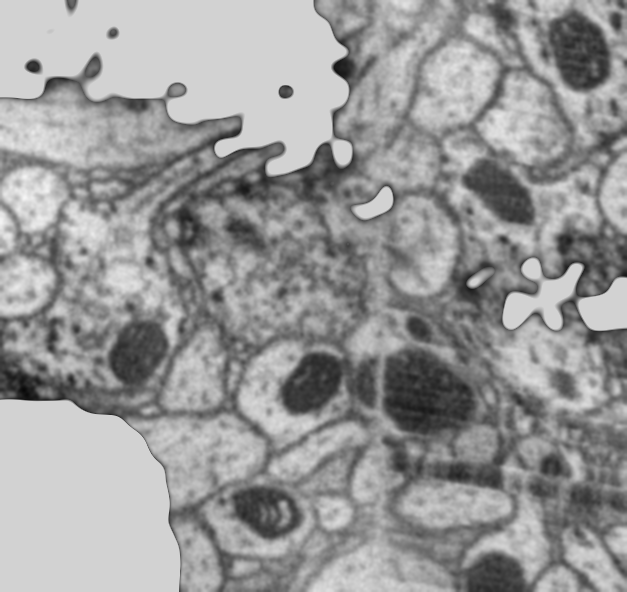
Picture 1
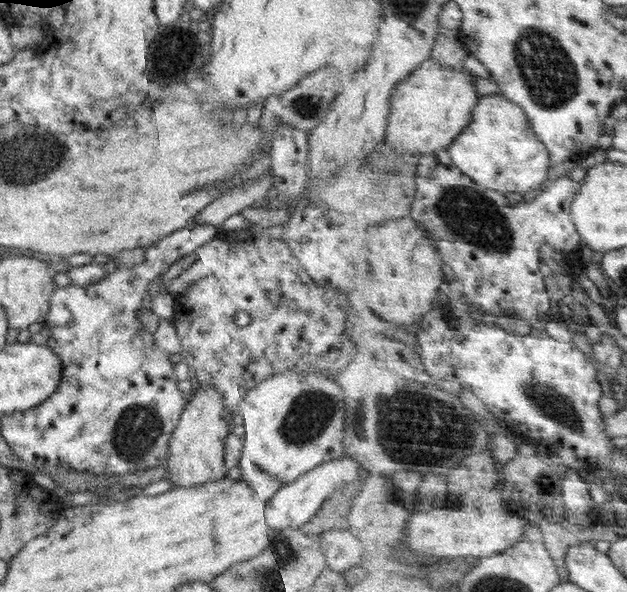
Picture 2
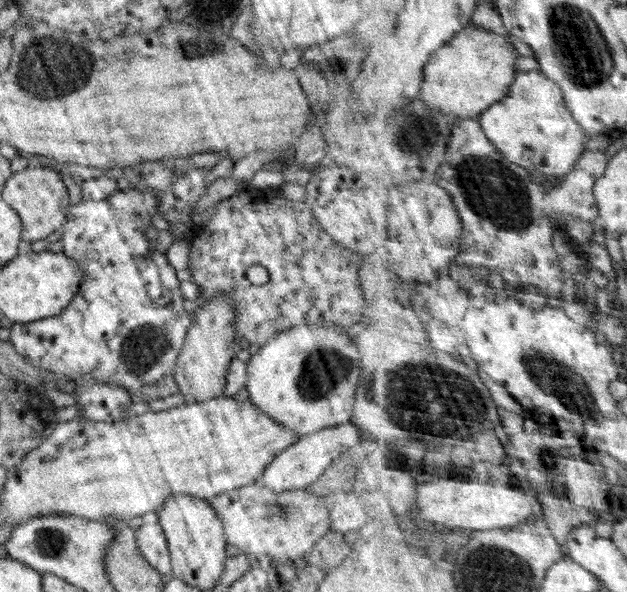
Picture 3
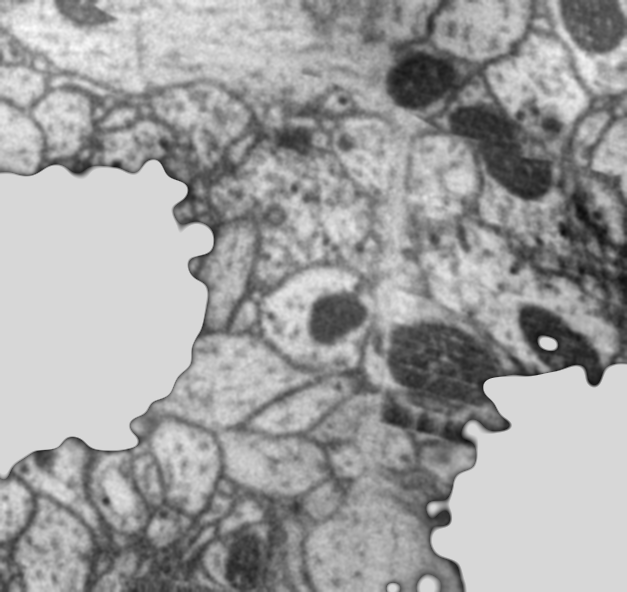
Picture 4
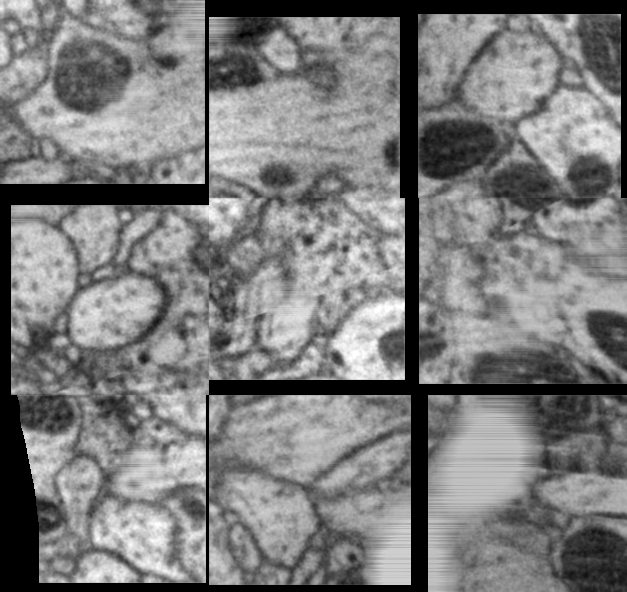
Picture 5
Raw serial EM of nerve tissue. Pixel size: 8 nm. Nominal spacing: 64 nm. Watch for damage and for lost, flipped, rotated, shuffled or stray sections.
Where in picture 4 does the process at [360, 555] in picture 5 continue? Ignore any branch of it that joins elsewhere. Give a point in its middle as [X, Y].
[246, 510]

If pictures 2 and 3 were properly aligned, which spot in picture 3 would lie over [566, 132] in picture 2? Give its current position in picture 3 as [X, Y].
[596, 113]

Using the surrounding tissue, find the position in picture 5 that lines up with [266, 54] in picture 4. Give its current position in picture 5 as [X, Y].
[285, 148]

